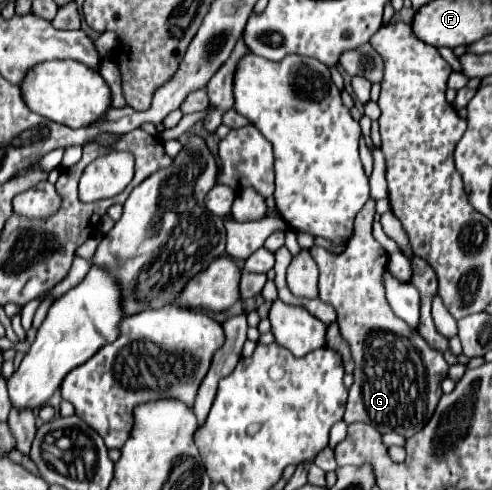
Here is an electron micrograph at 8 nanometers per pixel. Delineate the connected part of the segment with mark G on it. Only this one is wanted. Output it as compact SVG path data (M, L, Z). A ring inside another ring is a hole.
M370 199L356 215L354 235L344 253L332 255L314 245L310 247L310 255L320 269L320 299L336 309L340 335L348 341L354 359L354 383L348 389L344 421L362 421L380 433L394 431L402 437L412 437L428 423L442 397L440 383L448 375L448 363L442 353L426 345L416 329L408 327L406 321L400 321L400 317L388 309L380 281L388 265L388 253L374 239L372 223L374 201Z

